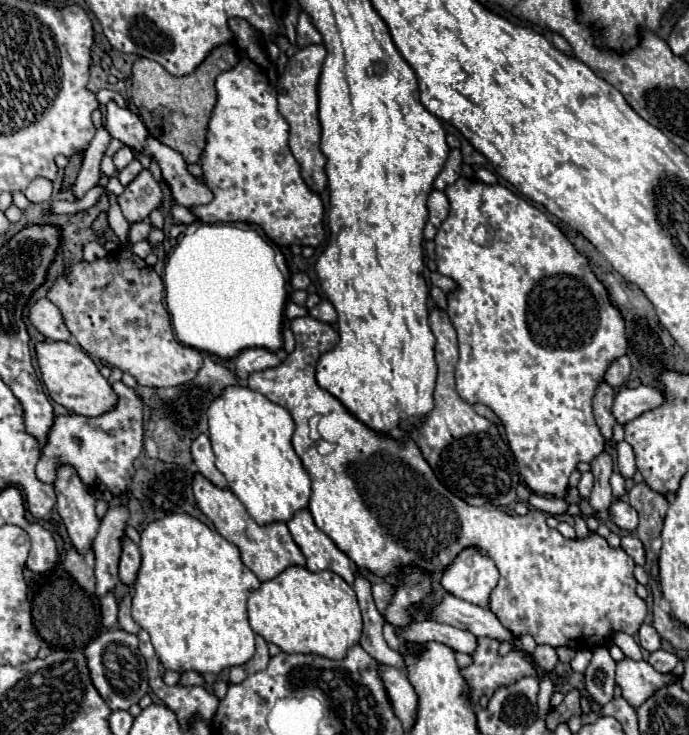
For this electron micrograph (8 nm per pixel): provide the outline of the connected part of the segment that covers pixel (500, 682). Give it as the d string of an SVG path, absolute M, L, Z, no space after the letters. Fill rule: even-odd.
M480 637L478 639L478 647L474 649L474 653L470 655L472 657L472 663L468 667L460 667L460 673L464 677L464 681L468 683L470 687L470 693L468 693L468 699L470 699L470 705L476 707L478 705L478 699L482 695L486 697L492 697L494 691L498 687L508 687L512 683L516 683L518 679L522 677L538 677L536 673L536 665L528 659L528 655L520 649L514 649L510 651L508 655L500 655L498 653L498 647L500 647L500 641L498 639L490 639L490 637Z

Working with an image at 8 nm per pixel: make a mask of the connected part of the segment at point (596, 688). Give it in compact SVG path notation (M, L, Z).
M602 647L594 653L588 669L584 671L586 691L590 699L600 707L604 707L614 697L614 687L616 687L614 669L616 669L616 661L610 657L608 649Z

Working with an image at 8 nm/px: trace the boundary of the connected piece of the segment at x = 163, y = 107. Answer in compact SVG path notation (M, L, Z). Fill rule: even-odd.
M218 45L210 55L196 67L194 73L184 77L170 75L160 63L150 59L136 59L132 65L132 101L140 111L140 117L148 131L160 139L164 145L176 149L186 163L198 163L204 143L206 127L216 103L214 81L220 71L228 71L238 63L238 53L234 45Z

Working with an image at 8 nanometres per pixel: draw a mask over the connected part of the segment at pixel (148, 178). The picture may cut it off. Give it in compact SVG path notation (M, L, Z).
M144 169L126 189L118 195L118 205L126 217L126 221L142 221L150 215L152 209L158 209L164 195L160 183L152 177L148 169Z

